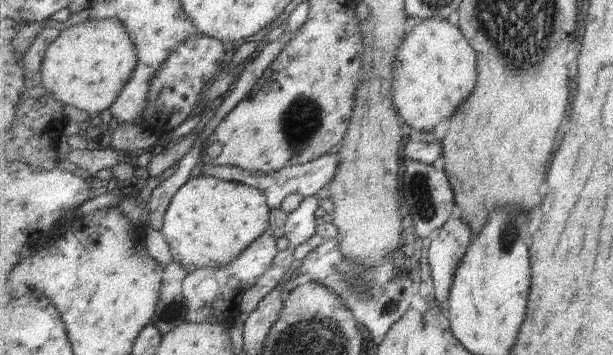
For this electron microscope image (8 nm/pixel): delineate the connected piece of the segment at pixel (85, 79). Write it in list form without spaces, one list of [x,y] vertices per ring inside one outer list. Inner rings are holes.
[[[85,19],[84,21],[68,27],[61,32],[59,38],[54,43],[50,44],[47,49],[46,58],[42,64],[42,89],[45,92],[53,93],[57,100],[61,101],[64,105],[73,106],[81,110],[85,110],[87,114],[97,114],[108,112],[109,109],[115,104],[118,96],[122,94],[122,90],[126,87],[126,84],[130,82],[130,78],[133,76],[135,69],[138,66],[138,50],[136,44],[130,35],[130,32],[126,29],[126,26],[117,19]]]

